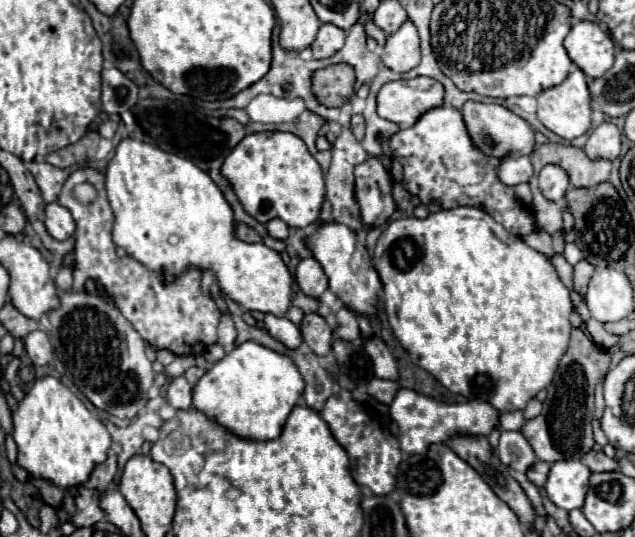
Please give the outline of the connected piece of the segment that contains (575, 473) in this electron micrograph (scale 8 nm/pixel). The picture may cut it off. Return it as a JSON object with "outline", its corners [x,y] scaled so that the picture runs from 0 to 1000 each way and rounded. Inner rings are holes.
{"outline":[[[877,858],[868,866],[858,914],[861,926],[883,948],[912,948],[928,911],[928,870],[915,858]]]}

